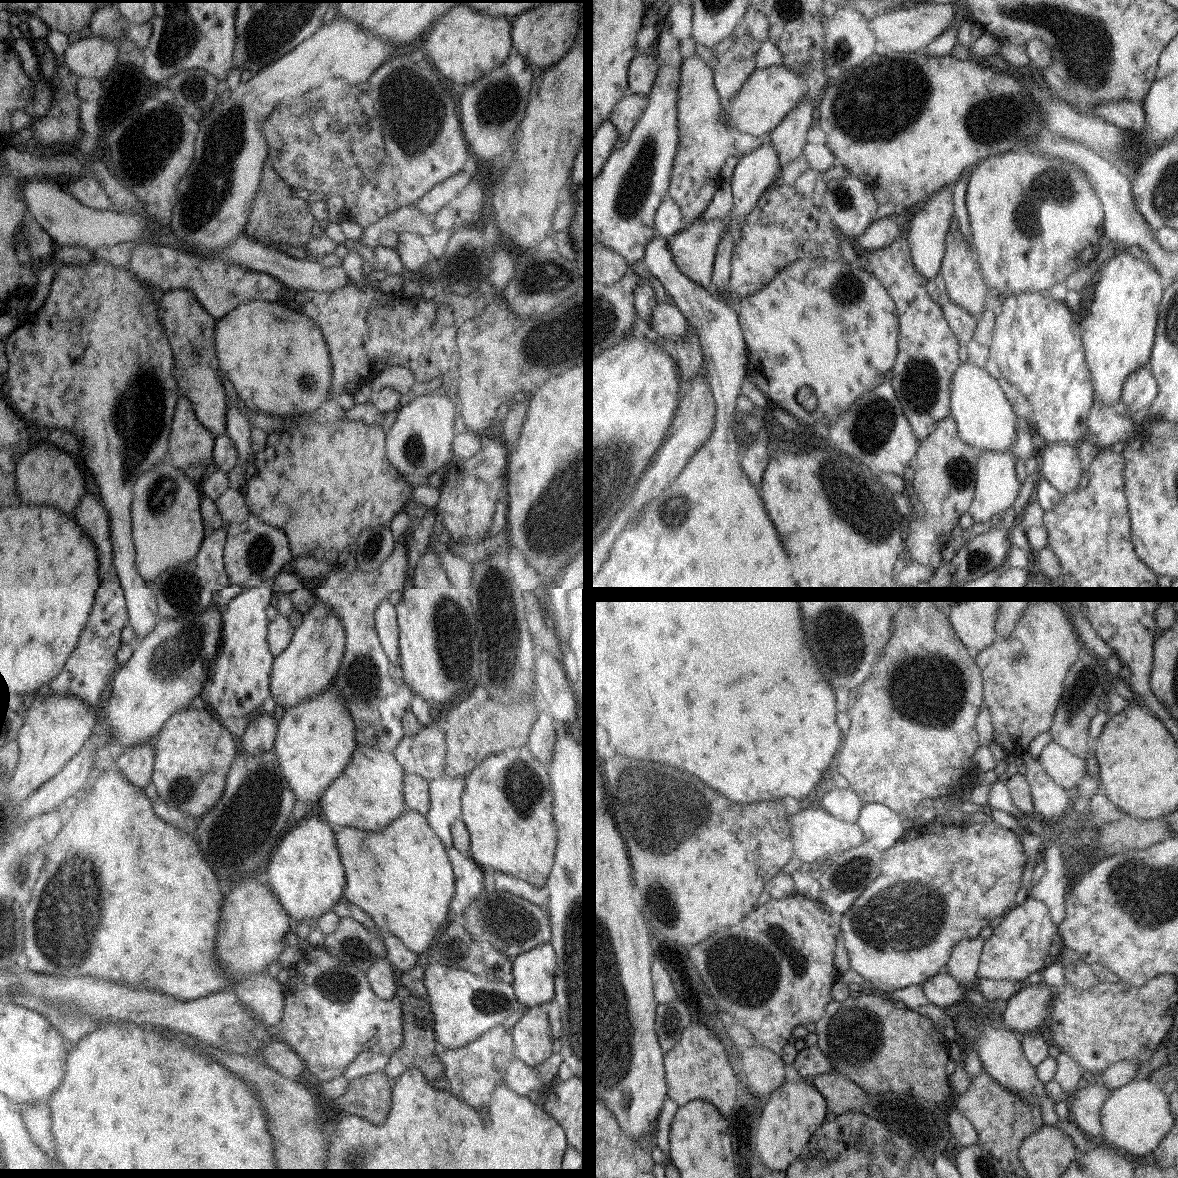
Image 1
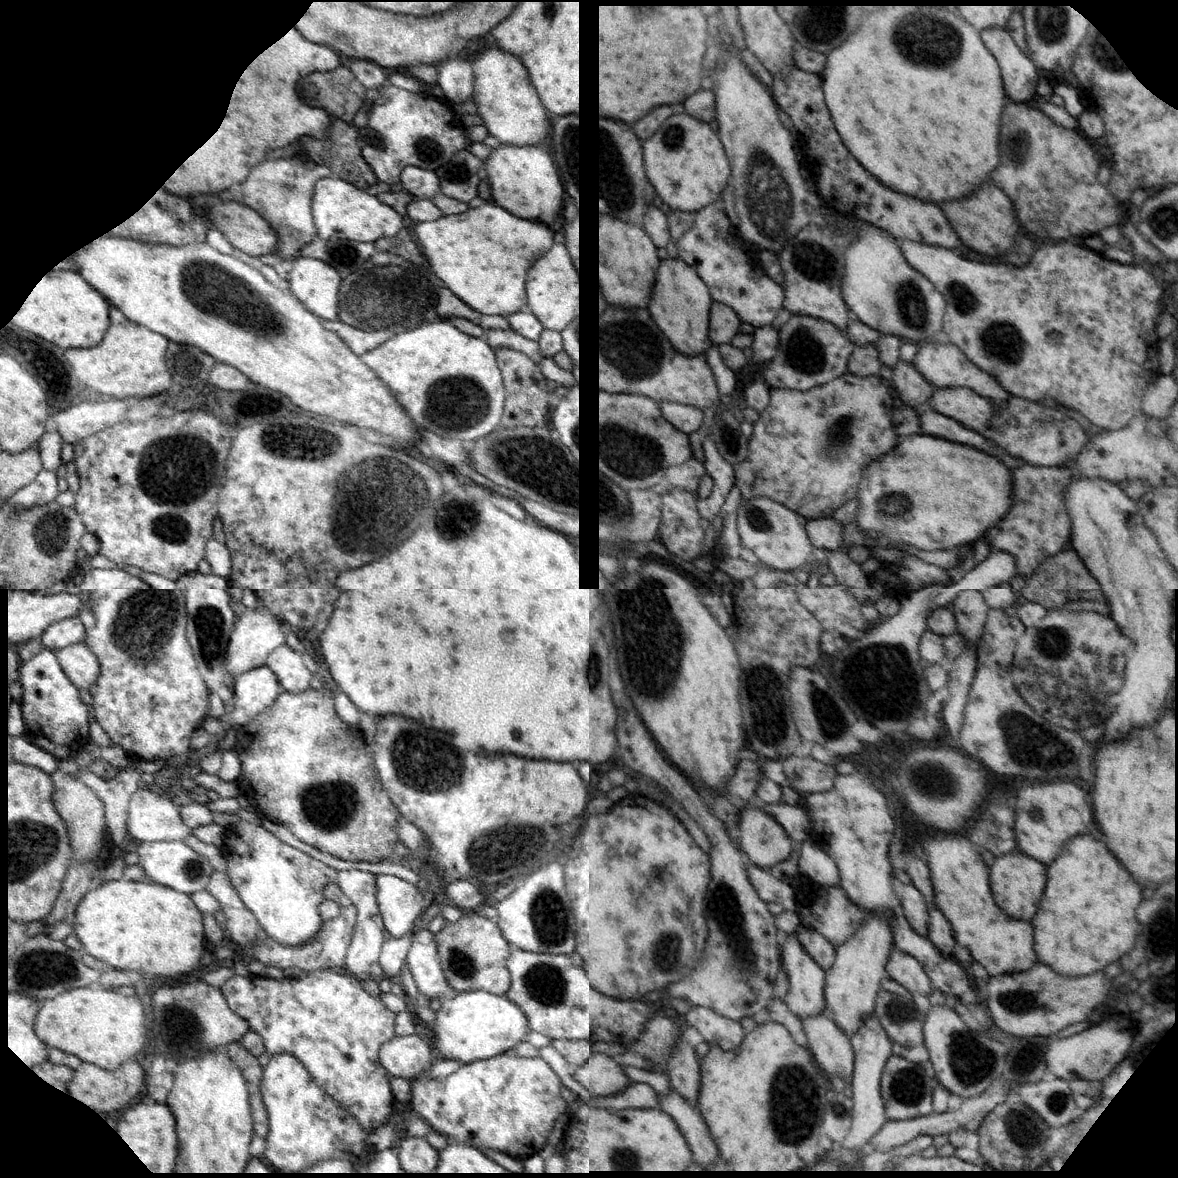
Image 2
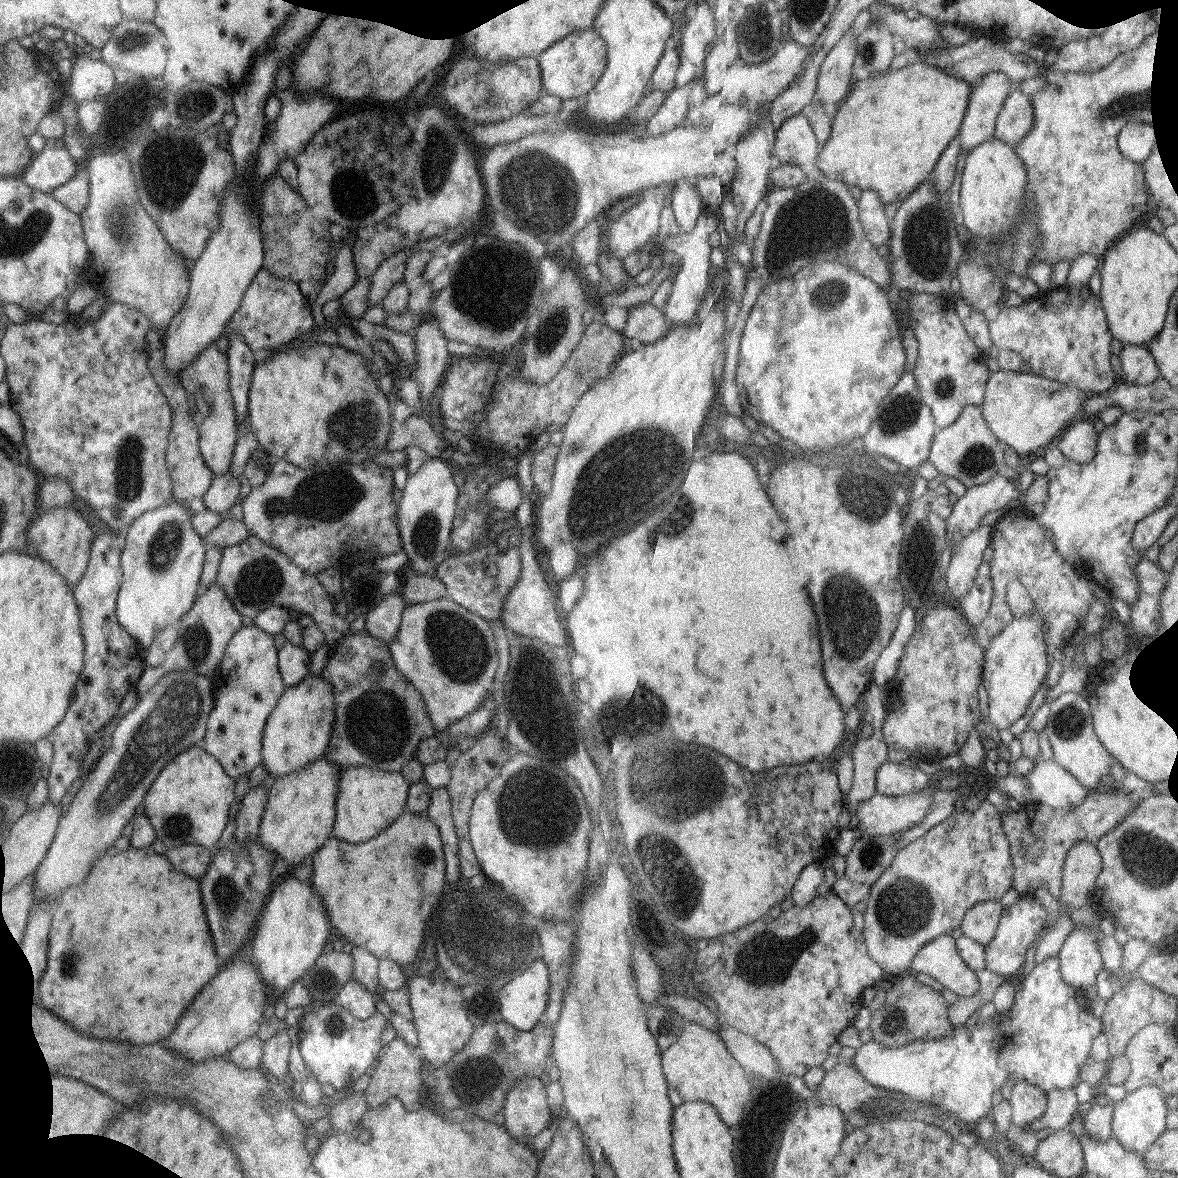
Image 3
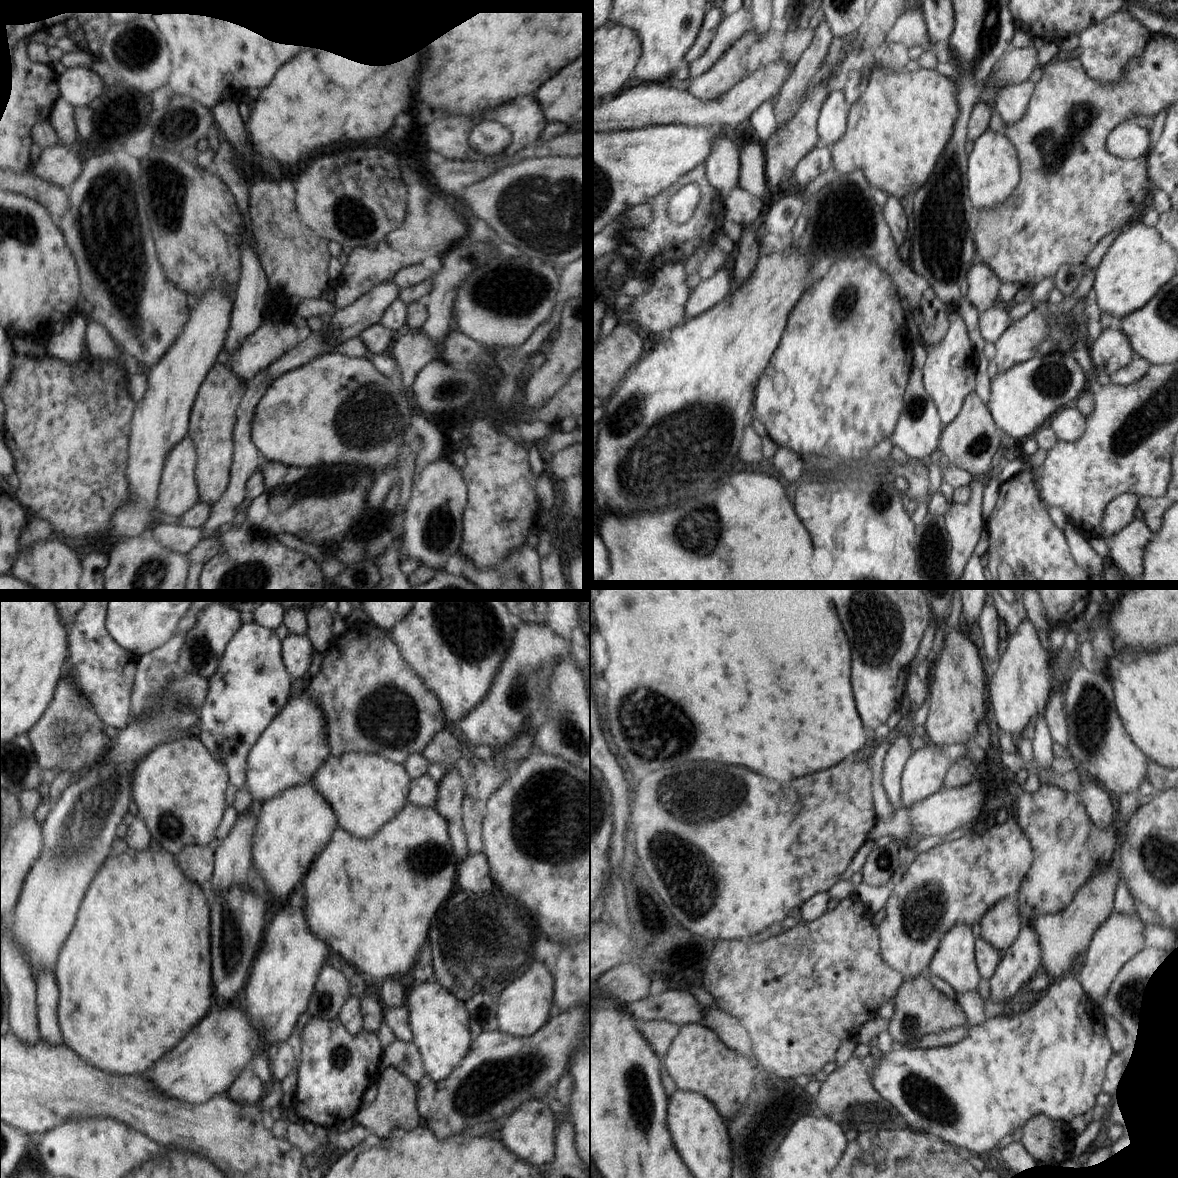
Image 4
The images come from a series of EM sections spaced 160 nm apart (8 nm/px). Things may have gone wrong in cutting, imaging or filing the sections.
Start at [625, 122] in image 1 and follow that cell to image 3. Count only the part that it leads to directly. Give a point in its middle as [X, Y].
[675, 109]

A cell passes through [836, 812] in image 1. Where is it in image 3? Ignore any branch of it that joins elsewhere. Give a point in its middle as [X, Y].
[869, 754]

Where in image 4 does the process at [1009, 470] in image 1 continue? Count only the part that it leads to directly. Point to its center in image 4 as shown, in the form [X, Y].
[964, 524]

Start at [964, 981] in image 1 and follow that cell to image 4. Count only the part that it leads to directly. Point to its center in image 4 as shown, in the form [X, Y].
[1003, 924]

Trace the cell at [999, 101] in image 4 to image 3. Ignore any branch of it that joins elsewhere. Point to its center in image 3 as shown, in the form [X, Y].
[1015, 119]

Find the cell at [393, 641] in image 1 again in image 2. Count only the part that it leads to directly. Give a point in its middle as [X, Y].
[686, 419]

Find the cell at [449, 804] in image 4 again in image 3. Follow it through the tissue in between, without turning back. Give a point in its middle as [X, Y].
[441, 803]

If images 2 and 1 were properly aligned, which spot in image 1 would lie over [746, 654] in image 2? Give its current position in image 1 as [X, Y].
[545, 373]

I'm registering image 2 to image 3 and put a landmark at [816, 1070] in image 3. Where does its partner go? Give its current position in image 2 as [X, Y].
[58, 457]

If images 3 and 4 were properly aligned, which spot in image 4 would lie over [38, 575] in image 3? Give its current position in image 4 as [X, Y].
[21, 583]

